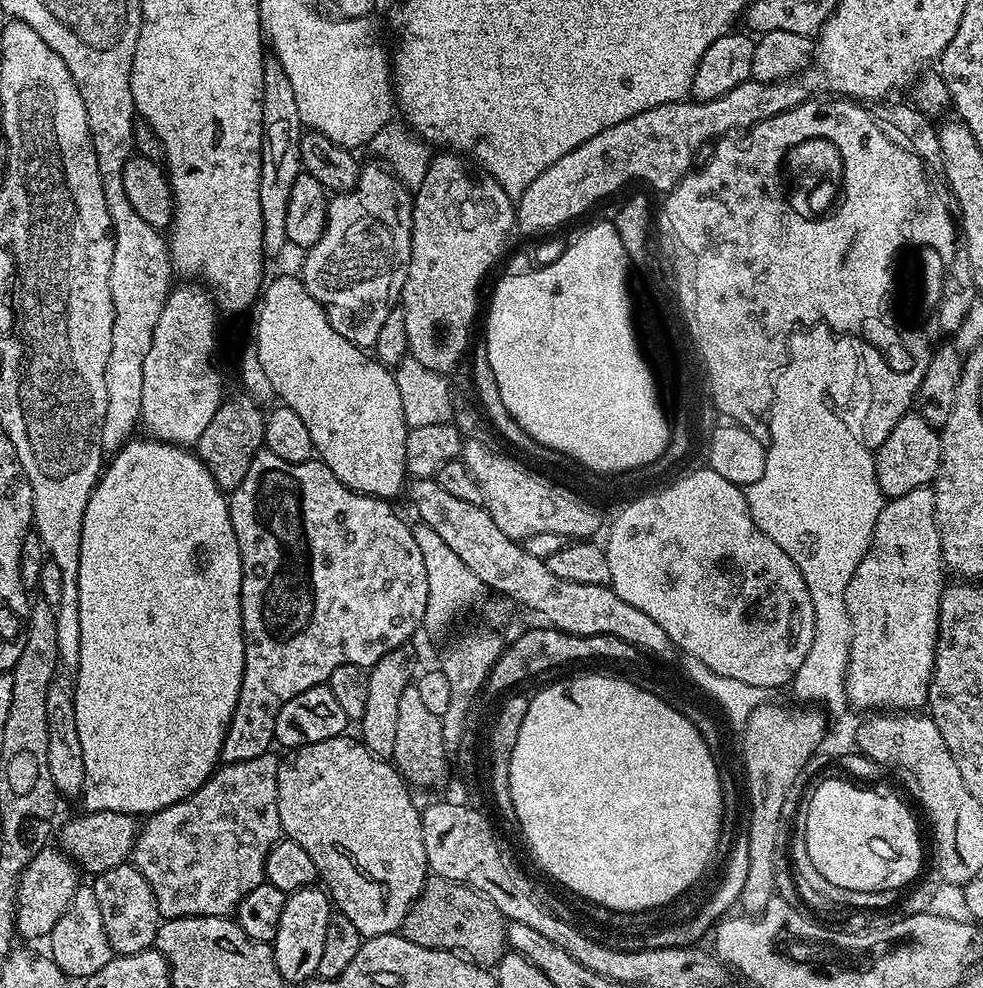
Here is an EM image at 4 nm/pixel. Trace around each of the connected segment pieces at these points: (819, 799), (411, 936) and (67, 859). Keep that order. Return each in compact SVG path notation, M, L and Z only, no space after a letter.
M839 778L825 780L810 792L806 800L806 850L814 870L826 882L851 892L892 894L895 888L907 889L921 875L924 848L911 810L898 797L866 787L870 786Z
M438 875L425 880L424 889L418 894L418 898L406 914L402 934L418 946L457 953L486 969L499 964L506 951L506 921L498 906L494 906L490 898L469 888L467 884L459 884Z
M49 846L41 850L26 866L18 886L18 902L16 903L16 930L21 937L28 940L43 941L54 930L58 918L70 906L77 888L81 887L81 869L71 856L65 854L59 847Z

